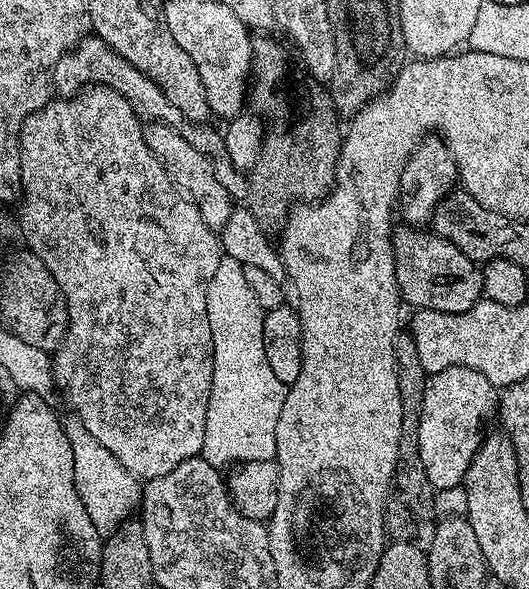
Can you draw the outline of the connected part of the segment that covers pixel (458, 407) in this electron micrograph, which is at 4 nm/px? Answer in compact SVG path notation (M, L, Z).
M446 368L437 374L428 375L426 392L422 396L422 412L418 428L418 452L422 456L422 468L426 472L426 480L430 480L433 490L453 489L461 485L470 468L470 460L478 452L482 439L485 437L484 425L495 419L498 414L498 387L490 384L482 372L474 368Z

